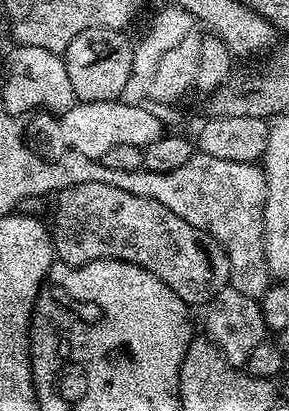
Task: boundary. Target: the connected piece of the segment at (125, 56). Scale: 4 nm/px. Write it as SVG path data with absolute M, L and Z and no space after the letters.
M92 28L83 30L67 46L63 54L67 78L71 78L71 90L78 101L93 103L117 100L121 91L134 79L133 44L120 28Z

